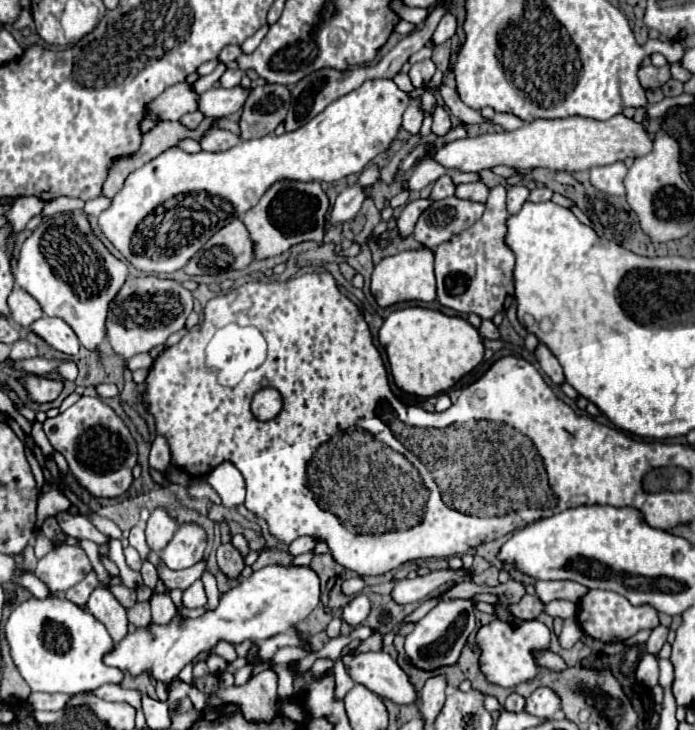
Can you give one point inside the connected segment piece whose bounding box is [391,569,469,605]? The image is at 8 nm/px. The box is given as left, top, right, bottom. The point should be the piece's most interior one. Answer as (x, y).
(405, 591)

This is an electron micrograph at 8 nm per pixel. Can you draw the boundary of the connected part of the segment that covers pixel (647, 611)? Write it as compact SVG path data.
M591 589L581 601L579 601L579 613L577 621L581 623L583 631L591 635L593 639L599 639L603 643L613 643L613 641L625 641L631 635L635 635L641 629L655 629L659 625L657 611L649 605L633 607L623 595L615 591L603 591L603 589Z

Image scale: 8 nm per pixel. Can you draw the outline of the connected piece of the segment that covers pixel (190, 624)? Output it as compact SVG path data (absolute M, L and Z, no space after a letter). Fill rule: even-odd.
M269 565L255 571L249 579L239 581L227 593L221 593L217 609L207 607L197 619L175 615L167 625L151 623L149 627L137 627L115 643L115 649L103 657L103 663L133 677L149 673L155 681L169 681L177 677L187 663L213 651L219 641L239 645L243 641L263 641L285 633L317 607L319 595L319 577L309 567Z

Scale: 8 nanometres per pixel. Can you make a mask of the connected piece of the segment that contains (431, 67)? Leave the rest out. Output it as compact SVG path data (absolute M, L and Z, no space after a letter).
M425 59L425 61L421 61L421 63L411 65L409 77L411 77L411 81L413 81L415 87L421 87L421 83L423 83L425 79L431 79L431 77L433 77L435 69L437 69L435 63L433 63L431 59Z

